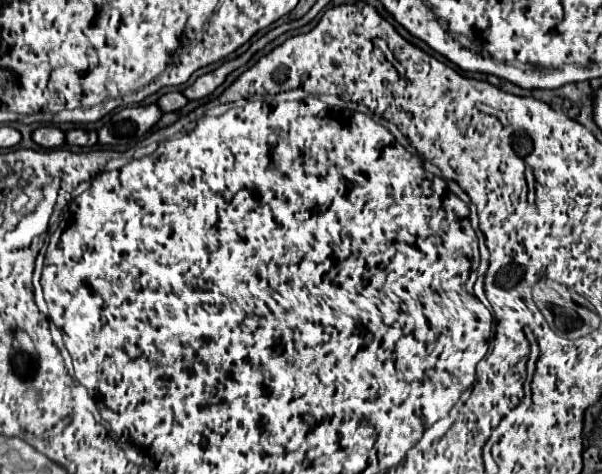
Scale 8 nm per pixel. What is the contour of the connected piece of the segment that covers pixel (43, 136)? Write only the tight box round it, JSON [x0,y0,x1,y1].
[33,127,65,149]

